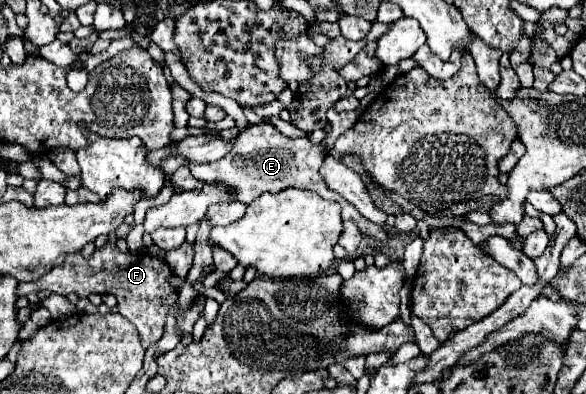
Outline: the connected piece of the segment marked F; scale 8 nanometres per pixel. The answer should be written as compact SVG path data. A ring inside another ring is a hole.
M107 242L102 248L95 250L90 259L84 259L81 253L70 254L66 257L66 265L50 269L42 279L32 283L20 283L18 295L26 297L30 291L48 289L50 293L76 293L78 297L88 297L92 293L106 293L112 289L112 295L118 299L118 313L136 325L142 339L142 347L150 349L154 343L162 339L168 311L176 307L180 297L180 289L176 291L176 287L170 285L170 277L174 275L164 259L160 261L154 255L130 251L124 255L114 243Z

